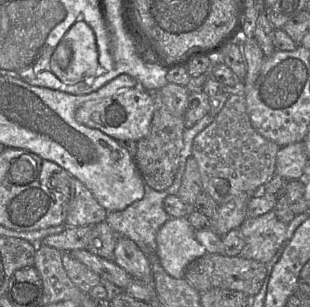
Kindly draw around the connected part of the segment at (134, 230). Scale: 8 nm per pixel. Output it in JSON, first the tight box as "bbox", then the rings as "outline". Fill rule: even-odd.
{"bbox":[106,114,214,256],"outline":[[[207,114],[200,119],[194,126],[188,128],[183,133],[183,148],[180,154],[180,163],[174,181],[169,188],[164,191],[156,191],[144,183],[144,196],[121,211],[108,212],[106,222],[118,236],[125,236],[134,241],[147,256],[156,254],[156,235],[160,227],[171,217],[163,209],[163,201],[169,195],[177,195],[182,183],[183,173],[187,158],[192,154],[192,142],[194,137],[207,127],[214,116]]]}

